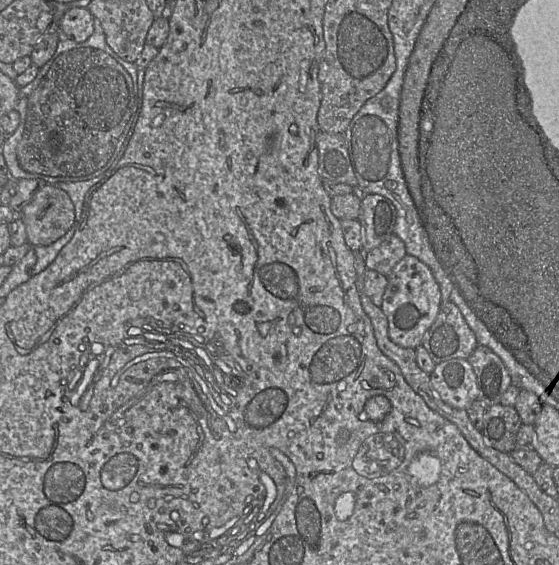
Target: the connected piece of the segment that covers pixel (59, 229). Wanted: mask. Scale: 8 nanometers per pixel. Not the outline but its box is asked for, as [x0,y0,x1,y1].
[19,184,75,246]

